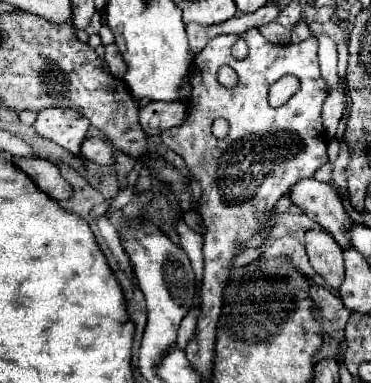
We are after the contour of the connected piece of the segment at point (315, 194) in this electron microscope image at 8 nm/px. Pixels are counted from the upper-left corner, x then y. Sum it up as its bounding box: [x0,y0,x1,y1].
[290,177,350,247]

